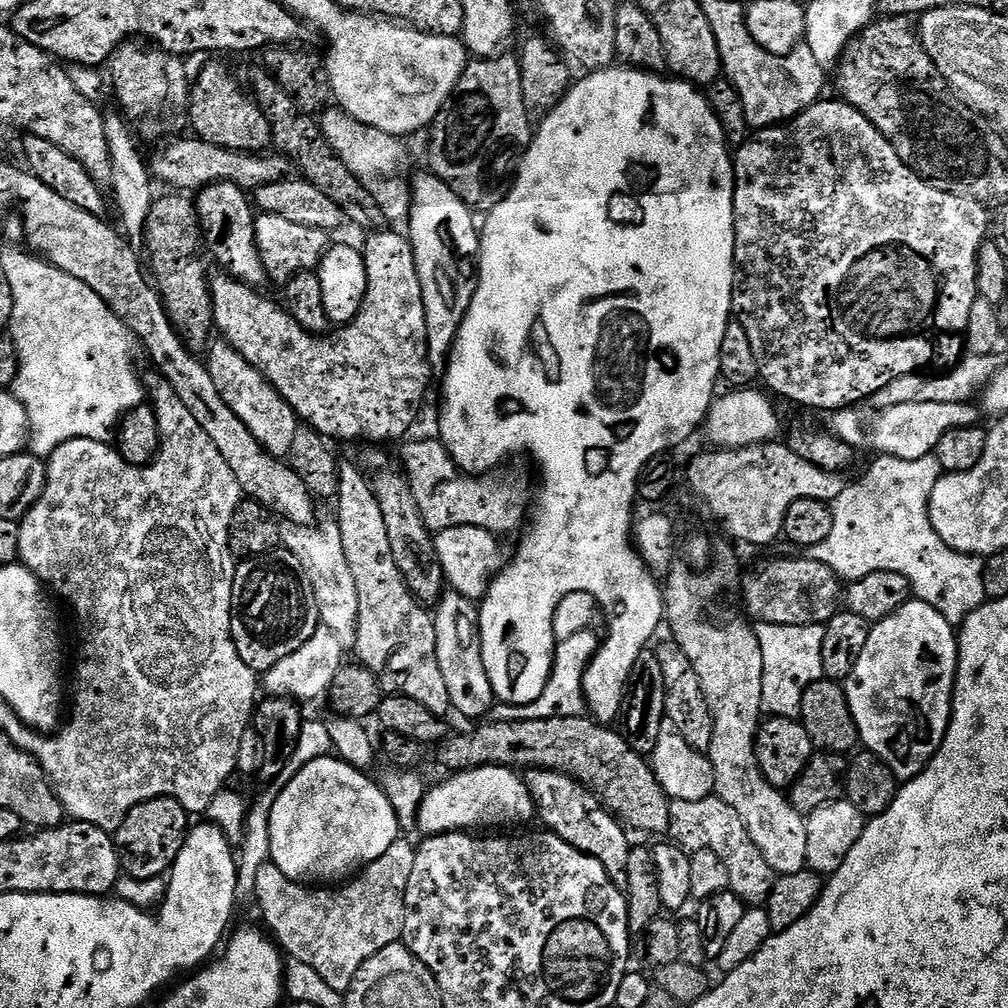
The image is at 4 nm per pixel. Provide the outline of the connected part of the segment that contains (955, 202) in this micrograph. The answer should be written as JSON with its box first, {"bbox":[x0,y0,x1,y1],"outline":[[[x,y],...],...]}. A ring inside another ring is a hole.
{"bbox":[732,98,990,414],"outline":[[[821,98],[815,104],[809,106],[804,112],[801,112],[795,119],[781,123],[779,126],[766,127],[753,131],[745,140],[744,144],[737,147],[734,152],[734,175],[736,178],[736,193],[734,194],[734,226],[736,227],[736,285],[732,291],[732,311],[734,318],[742,324],[743,330],[750,338],[751,349],[756,359],[759,379],[764,382],[769,393],[777,392],[780,396],[785,396],[788,400],[793,400],[796,404],[801,404],[804,408],[821,408],[825,414],[831,414],[841,406],[852,406],[855,400],[867,401],[878,390],[882,390],[885,386],[896,378],[902,378],[904,375],[914,375],[924,370],[924,367],[932,360],[932,355],[936,352],[936,339],[944,336],[947,332],[958,332],[964,334],[967,330],[967,322],[970,317],[970,308],[974,305],[977,295],[976,290],[976,259],[979,256],[979,250],[990,236],[990,214],[989,209],[973,200],[972,197],[959,197],[958,194],[950,193],[942,187],[937,186],[929,180],[924,180],[917,172],[907,168],[906,165],[898,158],[898,154],[894,150],[894,146],[890,146],[890,142],[878,131],[874,125],[860,113],[857,108],[844,103],[843,99],[827,100]],[[812,244],[816,244],[816,248],[820,252],[824,252],[824,257],[820,260],[820,265],[816,269],[812,269]]]}

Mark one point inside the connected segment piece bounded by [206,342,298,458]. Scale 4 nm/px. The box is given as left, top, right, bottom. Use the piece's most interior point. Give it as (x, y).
(273, 422)

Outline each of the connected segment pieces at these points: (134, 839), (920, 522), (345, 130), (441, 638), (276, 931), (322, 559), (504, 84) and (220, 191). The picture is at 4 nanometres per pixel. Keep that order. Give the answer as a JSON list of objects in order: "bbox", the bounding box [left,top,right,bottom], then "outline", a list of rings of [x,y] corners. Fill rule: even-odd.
[{"bbox":[114,797,190,879],"outline":[[[156,797],[132,807],[114,833],[121,871],[134,879],[163,877],[184,848],[190,831],[188,820],[189,813],[172,797]]]},{"bbox":[807,455,986,626],"outline":[[[877,455],[876,461],[864,472],[864,477],[857,484],[849,483],[838,494],[838,498],[830,501],[832,509],[832,525],[830,538],[818,546],[807,549],[807,559],[822,562],[834,570],[841,581],[861,580],[870,574],[889,572],[902,574],[912,587],[912,595],[917,600],[926,602],[946,618],[953,626],[964,623],[964,619],[974,610],[978,610],[986,602],[986,586],[984,585],[984,560],[979,556],[967,556],[955,552],[946,546],[934,530],[928,517],[928,499],[934,486],[942,475],[940,463],[935,455],[923,456],[907,460],[893,456]]]},{"bbox":[320,108,412,223],"outline":[[[341,108],[327,109],[320,120],[323,136],[330,143],[330,148],[338,154],[343,165],[354,174],[366,190],[374,196],[374,200],[381,207],[387,223],[405,223],[412,208],[411,185],[398,178],[400,170],[406,164],[406,148],[403,139],[388,135],[378,128],[372,128],[355,120]],[[330,110],[330,111],[329,111]]]},{"bbox":[434,590,497,721],"outline":[[[448,590],[435,605],[434,619],[438,642],[438,670],[442,670],[446,690],[450,690],[452,708],[460,711],[468,720],[479,721],[489,715],[493,705],[497,703],[497,698],[490,686],[490,674],[486,674],[486,666],[482,662],[477,605],[467,600],[465,596],[459,596],[457,592]]]},{"bbox":[255,840,417,993],"outline":[[[396,840],[394,846],[390,846],[390,850],[382,854],[382,858],[378,858],[369,868],[365,868],[355,879],[343,886],[296,884],[270,862],[258,870],[255,903],[258,908],[260,906],[260,912],[268,923],[267,931],[289,957],[310,966],[335,992],[347,993],[360,967],[370,958],[374,958],[378,950],[397,943],[404,935],[406,886],[410,884],[410,874],[414,870],[414,858],[417,854],[417,849],[411,848],[406,840]]]},{"bbox":[280,519,357,650],"outline":[[[335,519],[322,520],[311,525],[283,521],[280,526],[281,545],[285,551],[294,554],[310,579],[315,601],[318,602],[321,625],[335,634],[344,650],[350,650],[357,642],[357,586],[343,549],[341,528],[337,526]]]},{"bbox":[427,55,534,214],"outline":[[[504,55],[469,59],[465,72],[454,86],[441,112],[432,121],[427,133],[428,160],[432,163],[431,175],[446,182],[446,186],[450,186],[450,190],[454,190],[454,194],[458,194],[458,198],[464,200],[464,205],[476,214],[492,212],[494,206],[498,206],[498,202],[502,202],[507,196],[520,158],[534,135],[534,124],[528,120],[522,100],[520,61],[515,55]]]},{"bbox":[194,184,268,286],"outline":[[[209,184],[207,188],[199,189],[195,193],[194,203],[196,213],[200,219],[200,231],[203,243],[212,251],[212,256],[221,264],[223,271],[243,284],[260,286],[268,280],[266,270],[258,254],[256,241],[256,217],[254,204],[246,197],[245,189],[237,184]]]}]

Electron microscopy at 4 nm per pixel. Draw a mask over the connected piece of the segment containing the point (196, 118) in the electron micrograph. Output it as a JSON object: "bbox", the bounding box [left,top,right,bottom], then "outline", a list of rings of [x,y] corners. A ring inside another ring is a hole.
{"bbox":[186,58,273,154],"outline":[[[212,58],[209,59],[212,60],[209,62],[208,65],[205,66],[204,69],[201,70],[200,73],[197,74],[195,73],[194,76],[194,83],[191,85],[190,88],[190,99],[186,105],[186,113],[188,112],[188,116],[190,119],[192,119],[192,128],[197,137],[201,140],[205,140],[206,142],[210,142],[214,146],[222,146],[225,148],[225,150],[234,150],[235,152],[251,152],[253,154],[260,154],[263,153],[265,150],[271,149],[273,147],[273,142],[272,142],[272,131],[270,130],[270,122],[266,118],[266,114],[263,112],[263,110],[260,108],[260,105],[256,103],[255,99],[247,91],[244,92],[242,89],[240,89],[240,84],[238,81],[236,81],[236,76],[234,73],[231,72],[230,69],[227,68],[226,65],[224,64],[219,64],[218,61],[219,59]]]}

